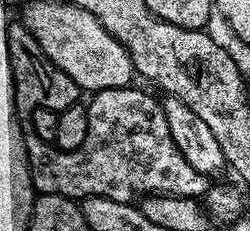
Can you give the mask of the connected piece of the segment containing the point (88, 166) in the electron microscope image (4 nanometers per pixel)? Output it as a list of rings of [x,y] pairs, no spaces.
[[[137,86],[102,90],[87,101],[88,133],[86,142],[73,152],[64,152],[62,149],[49,146],[44,152],[34,152],[27,149],[28,170],[34,168],[80,168],[84,172],[84,180],[88,180],[88,193],[92,196],[92,180],[100,180],[96,184],[96,196],[110,198],[114,202],[131,204],[137,198],[150,196],[183,196],[185,198],[203,197],[210,187],[209,177],[198,174],[186,158],[174,146],[174,138],[170,138],[170,126],[166,126],[164,105],[159,99],[155,100],[148,92],[143,92]]]

